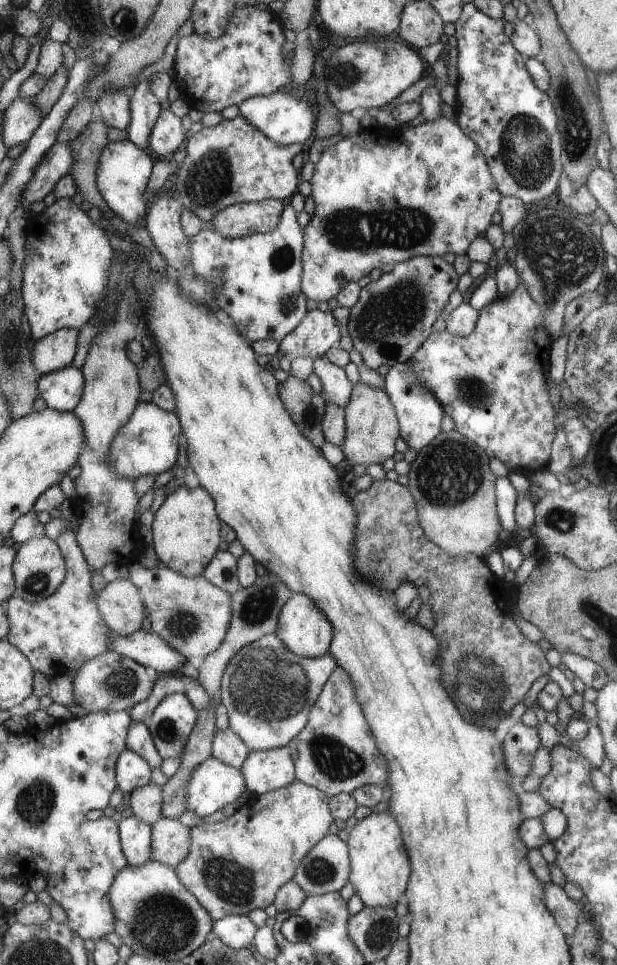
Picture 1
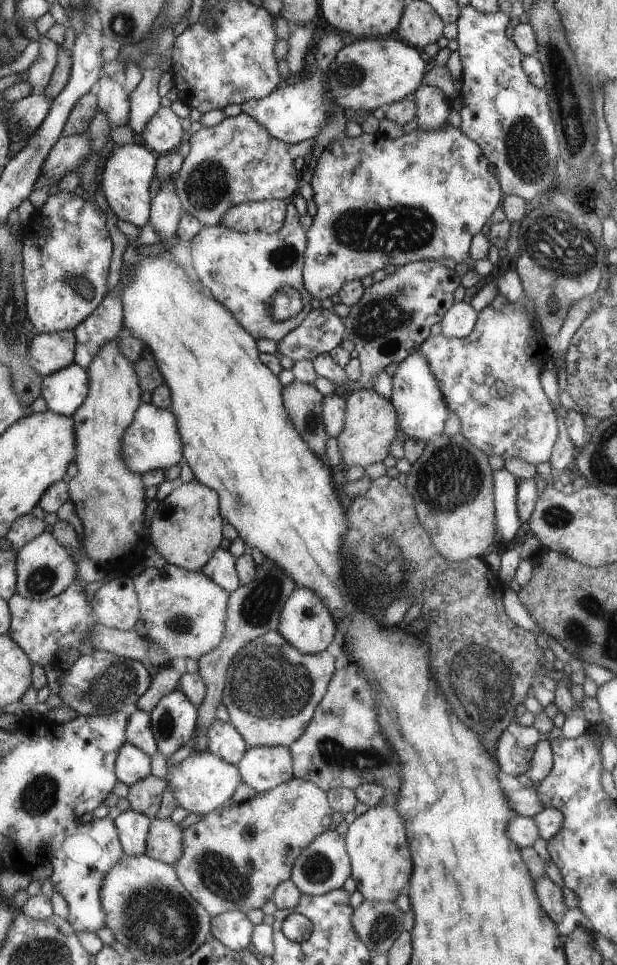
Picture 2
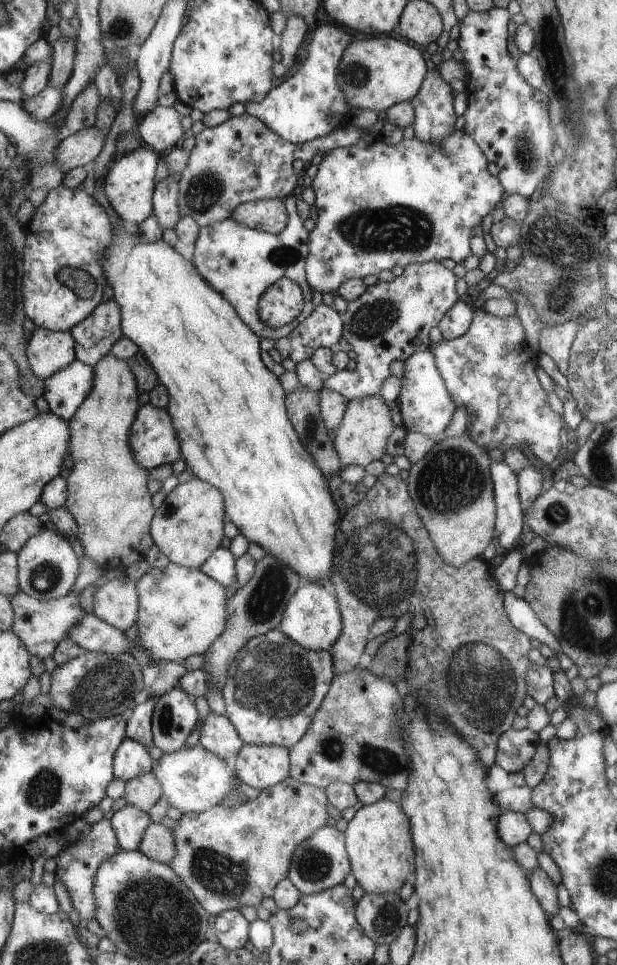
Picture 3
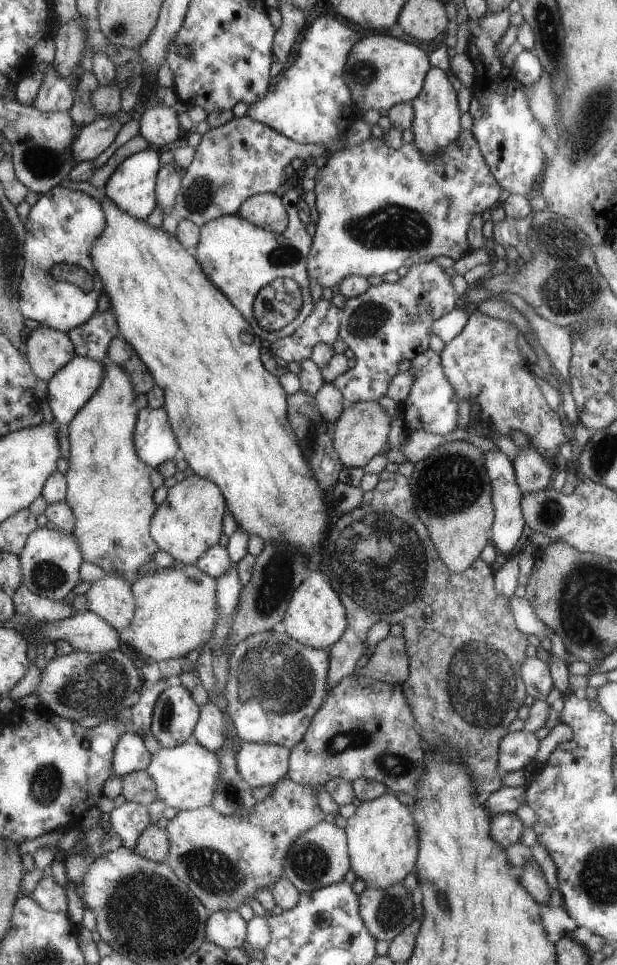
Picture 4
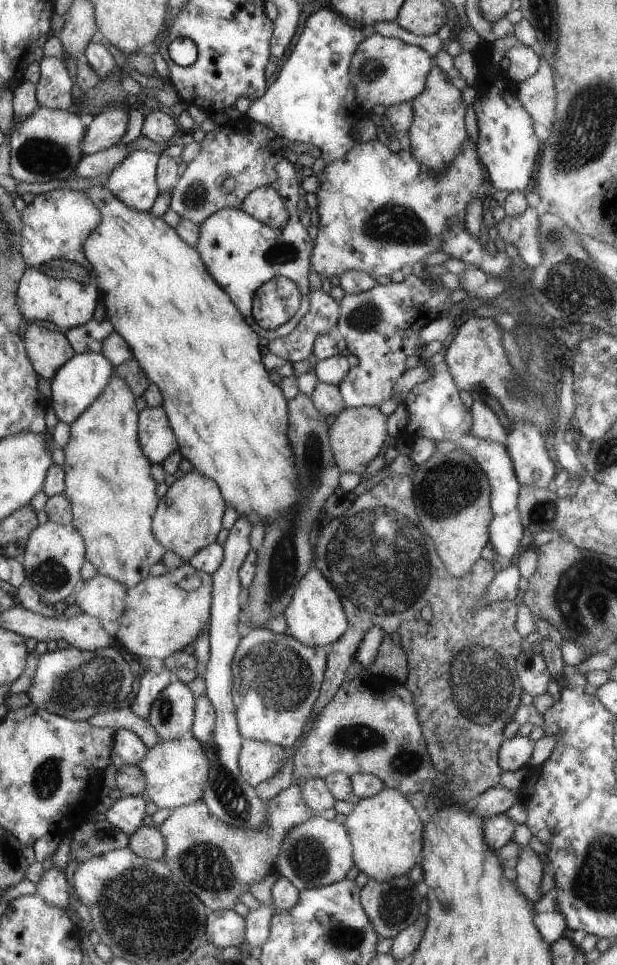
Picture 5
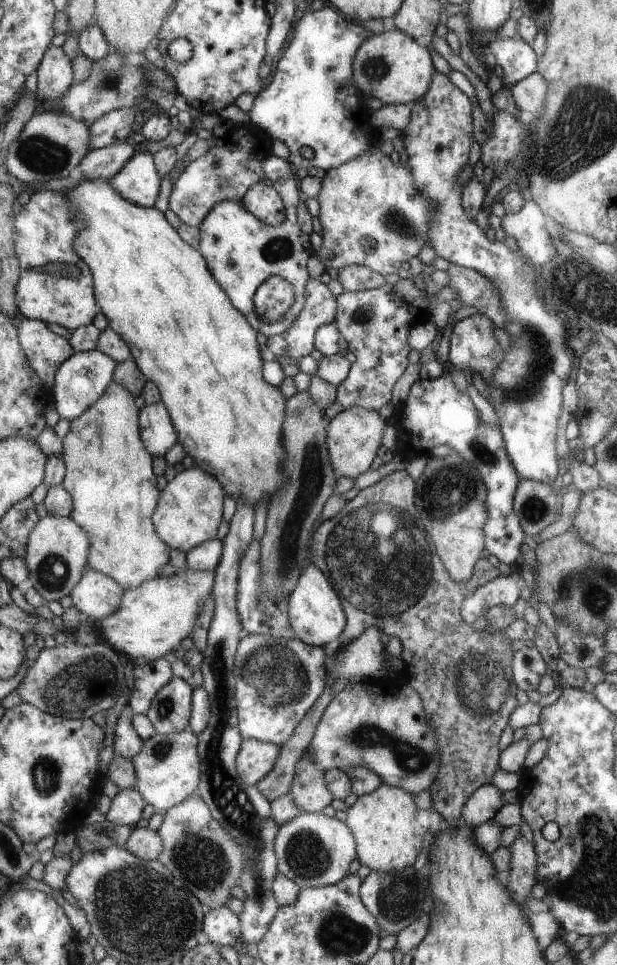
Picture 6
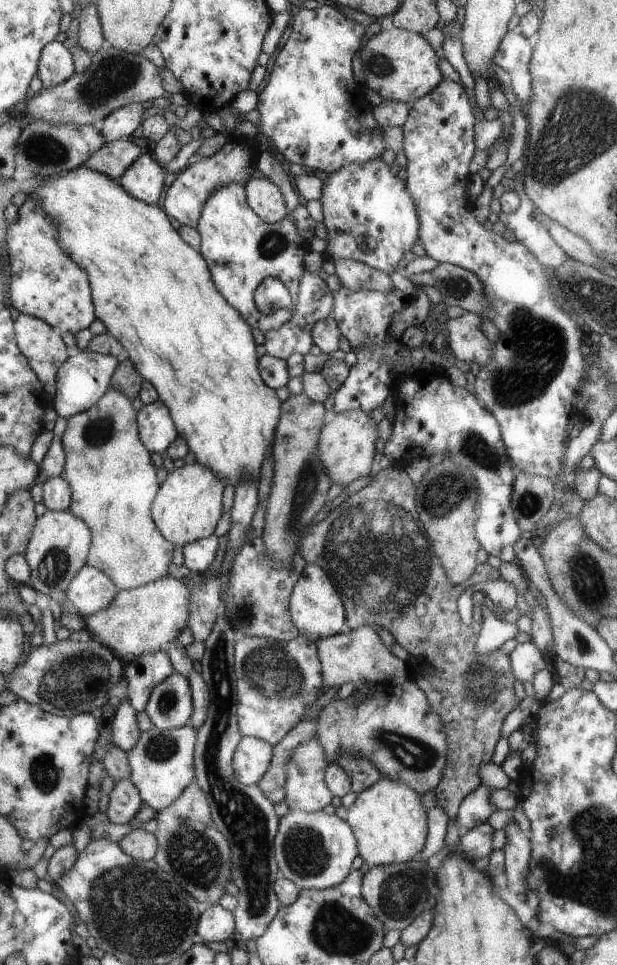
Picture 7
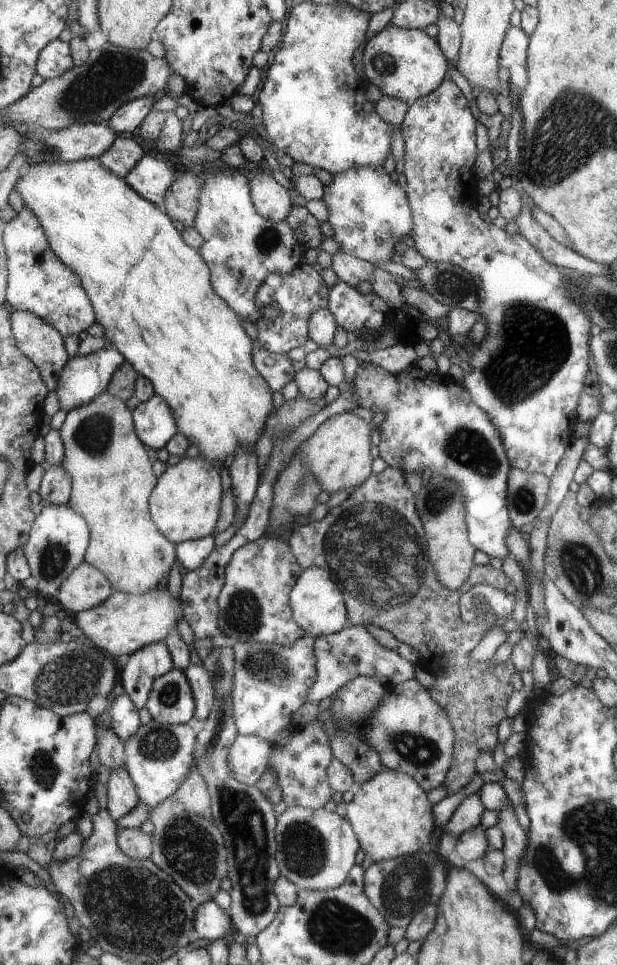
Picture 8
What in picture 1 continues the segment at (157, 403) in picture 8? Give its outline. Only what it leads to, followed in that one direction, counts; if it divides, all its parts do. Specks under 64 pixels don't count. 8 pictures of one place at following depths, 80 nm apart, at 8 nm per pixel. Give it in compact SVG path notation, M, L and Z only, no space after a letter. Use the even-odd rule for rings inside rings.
M153 400L140 401L130 421L118 430L110 450L110 466L120 477L137 480L145 475L158 475L177 464L179 448L183 444L181 420L175 412L160 407Z

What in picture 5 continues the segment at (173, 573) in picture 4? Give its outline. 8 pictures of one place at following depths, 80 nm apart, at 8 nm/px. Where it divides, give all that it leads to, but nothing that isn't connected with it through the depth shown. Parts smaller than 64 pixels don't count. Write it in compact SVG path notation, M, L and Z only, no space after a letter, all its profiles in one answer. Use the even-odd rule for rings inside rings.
M182 562L176 569L169 569L165 574L149 576L137 586L131 587L128 594L126 613L113 626L115 638L119 646L123 646L133 654L146 659L161 659L182 651L187 644L194 644L199 635L210 628L212 619L212 602L214 578L195 568L191 563Z

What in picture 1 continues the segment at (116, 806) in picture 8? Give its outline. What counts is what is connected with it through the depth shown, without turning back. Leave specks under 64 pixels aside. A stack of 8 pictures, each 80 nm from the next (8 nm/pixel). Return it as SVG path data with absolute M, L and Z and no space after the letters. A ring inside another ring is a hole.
M134 814L120 821L122 847L128 864L141 866L152 860L152 826Z

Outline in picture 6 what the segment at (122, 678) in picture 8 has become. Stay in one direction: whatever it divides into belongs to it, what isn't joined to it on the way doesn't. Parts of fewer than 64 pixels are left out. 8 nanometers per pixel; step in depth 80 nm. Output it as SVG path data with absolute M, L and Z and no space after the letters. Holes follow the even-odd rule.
M170 657L147 662L145 665L135 665L133 668L135 680L132 697L129 704L135 714L147 716L155 695L173 680L174 670Z

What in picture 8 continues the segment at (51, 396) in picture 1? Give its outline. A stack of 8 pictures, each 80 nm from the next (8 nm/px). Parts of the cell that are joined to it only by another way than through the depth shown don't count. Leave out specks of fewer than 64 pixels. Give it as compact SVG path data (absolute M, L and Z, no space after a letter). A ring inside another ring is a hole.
M115 347L88 355L75 354L74 357L71 357L60 374L56 390L62 410L70 413L76 408L92 403L99 395L107 393L115 372L125 361L123 353Z

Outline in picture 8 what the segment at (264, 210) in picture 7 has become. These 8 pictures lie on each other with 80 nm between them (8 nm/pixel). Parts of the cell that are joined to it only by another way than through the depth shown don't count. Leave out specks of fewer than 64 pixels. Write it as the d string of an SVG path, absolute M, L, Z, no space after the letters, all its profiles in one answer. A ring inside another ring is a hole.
M269 173L255 175L250 179L250 189L253 197L253 202L257 210L268 219L272 221L285 221L289 213L293 210L293 198L289 194L289 189L281 184L277 184L277 180Z

